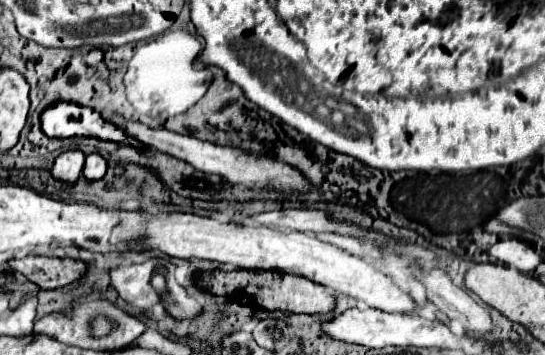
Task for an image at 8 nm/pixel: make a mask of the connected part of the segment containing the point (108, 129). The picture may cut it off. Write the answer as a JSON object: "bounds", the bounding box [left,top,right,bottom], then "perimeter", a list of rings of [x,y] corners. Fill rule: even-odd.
{"bounds":[40,103,142,147],"perimeter":[[[52,103],[52,107],[46,107],[44,115],[40,115],[40,123],[42,123],[42,131],[48,137],[92,135],[98,139],[110,139],[110,141],[142,147],[142,143],[126,137],[124,131],[104,121],[100,113],[76,103]]]}

